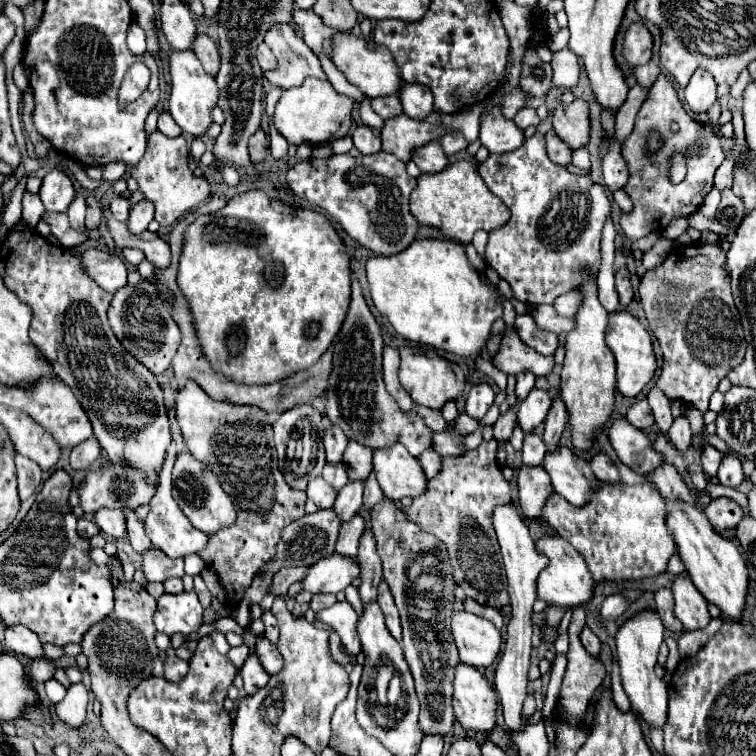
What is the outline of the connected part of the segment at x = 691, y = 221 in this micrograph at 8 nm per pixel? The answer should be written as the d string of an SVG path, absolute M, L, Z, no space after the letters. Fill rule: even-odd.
M699 211L694 212L692 215L687 217L688 226L703 231L712 231L723 236L728 235L730 232L736 232L737 229L734 227L724 227L721 223L718 223L716 219L708 219L703 216Z

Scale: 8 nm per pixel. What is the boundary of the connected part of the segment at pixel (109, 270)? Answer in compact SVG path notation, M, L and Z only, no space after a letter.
M88 249L82 253L82 263L92 279L96 279L96 283L100 283L100 287L104 287L106 291L116 293L120 287L126 285L128 271L122 257L118 257L116 253Z

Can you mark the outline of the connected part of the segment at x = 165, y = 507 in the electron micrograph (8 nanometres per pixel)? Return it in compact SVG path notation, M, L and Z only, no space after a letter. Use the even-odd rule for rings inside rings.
M170 465L162 467L158 491L156 491L156 495L150 501L148 517L142 523L144 523L144 531L150 537L150 541L154 543L154 547L164 551L168 557L192 555L192 553L200 551L202 547L206 547L206 543L208 543L208 535L204 535L202 531L192 527L192 523L186 519L186 515L180 511L180 507L176 505L176 501L170 495Z

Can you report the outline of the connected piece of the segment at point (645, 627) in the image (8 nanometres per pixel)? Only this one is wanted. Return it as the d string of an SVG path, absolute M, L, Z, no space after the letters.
M642 611L634 619L626 621L618 635L616 635L616 647L618 647L618 663L620 663L620 675L624 691L632 703L632 711L640 715L642 721L646 721L648 727L662 729L668 719L668 689L666 681L656 677L654 665L656 655L660 649L660 643L664 641L664 625L654 611Z

